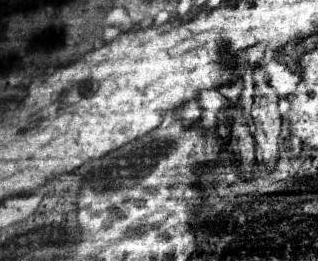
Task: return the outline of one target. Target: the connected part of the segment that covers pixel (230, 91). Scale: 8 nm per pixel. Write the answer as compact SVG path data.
M236 81L236 83L224 85L224 87L220 89L220 93L222 93L224 97L228 97L232 103L236 103L238 97L240 97L240 89L242 89L242 81Z

